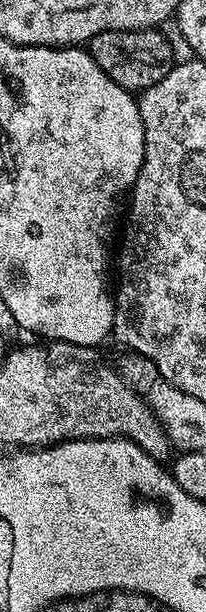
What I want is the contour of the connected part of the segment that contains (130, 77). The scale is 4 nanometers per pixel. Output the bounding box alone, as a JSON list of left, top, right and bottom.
[88,29,176,93]

